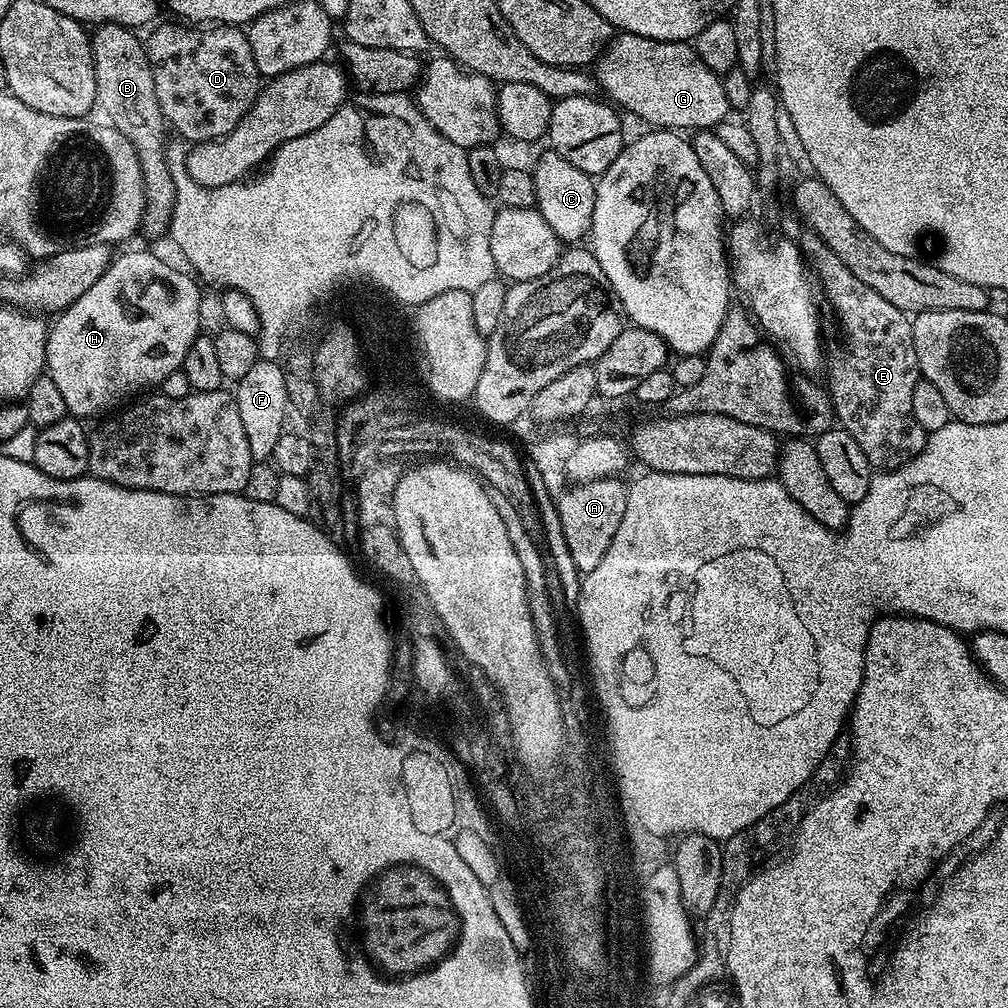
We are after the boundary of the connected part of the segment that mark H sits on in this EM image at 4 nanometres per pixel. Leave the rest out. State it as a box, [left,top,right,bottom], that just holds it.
[44,252,202,417]

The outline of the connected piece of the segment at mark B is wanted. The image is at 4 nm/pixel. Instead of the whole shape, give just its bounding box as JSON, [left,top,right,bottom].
[91,24,174,240]

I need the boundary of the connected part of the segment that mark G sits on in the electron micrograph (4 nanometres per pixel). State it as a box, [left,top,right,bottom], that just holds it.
[594,32,730,130]

